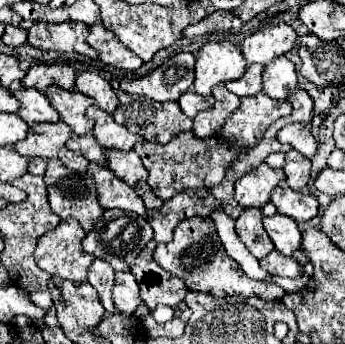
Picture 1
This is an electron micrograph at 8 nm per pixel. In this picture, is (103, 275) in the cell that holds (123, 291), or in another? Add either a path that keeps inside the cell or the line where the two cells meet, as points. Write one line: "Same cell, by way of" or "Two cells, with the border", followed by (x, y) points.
Two cells, with the border (115, 271), (113, 299), (118, 312)

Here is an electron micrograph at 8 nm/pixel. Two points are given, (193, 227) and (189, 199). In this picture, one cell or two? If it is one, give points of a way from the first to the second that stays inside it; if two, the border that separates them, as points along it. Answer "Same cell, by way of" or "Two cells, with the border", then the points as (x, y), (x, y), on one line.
Two cells, with the border (157, 243), (171, 242), (174, 230), (176, 226), (182, 223), (182, 220), (196, 216), (210, 218)

